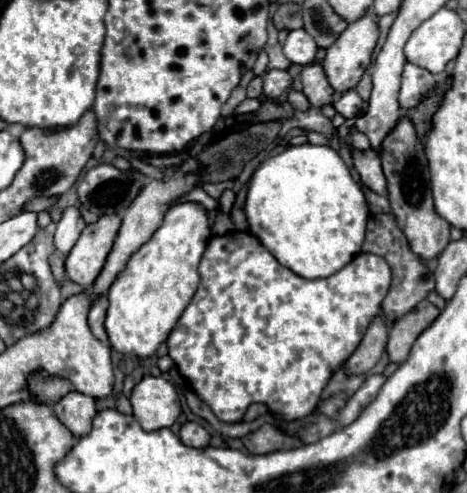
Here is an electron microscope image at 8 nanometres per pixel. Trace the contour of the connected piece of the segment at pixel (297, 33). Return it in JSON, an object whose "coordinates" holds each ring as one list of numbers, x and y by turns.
{"coordinates":[[295,29,295,31,289,31,283,43,283,53,291,63,309,65,315,61,317,45,315,45,315,39,305,29]]}

